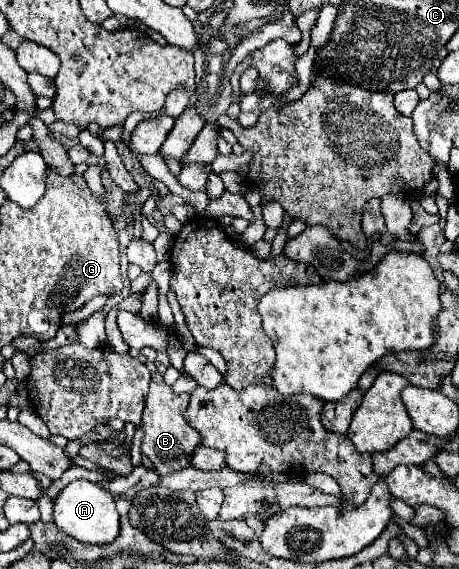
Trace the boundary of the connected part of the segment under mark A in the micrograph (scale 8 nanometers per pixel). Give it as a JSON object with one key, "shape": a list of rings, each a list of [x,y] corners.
{"shape":[[[75,480],[59,492],[53,502],[53,522],[67,536],[87,544],[109,544],[119,534],[119,514],[113,496],[89,480]]]}

